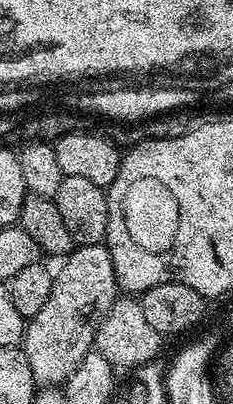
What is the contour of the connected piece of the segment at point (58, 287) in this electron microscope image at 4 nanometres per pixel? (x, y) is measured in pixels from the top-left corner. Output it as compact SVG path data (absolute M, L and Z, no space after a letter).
M105 244L79 245L61 263L63 265L54 273L52 292L44 307L40 307L40 311L36 311L36 315L26 322L26 334L20 346L22 354L28 359L28 367L32 367L35 382L42 387L65 386L72 371L76 371L80 359L84 359L84 355L94 349L94 331L98 328L102 314L110 310L120 293L112 267L112 255L106 250Z

